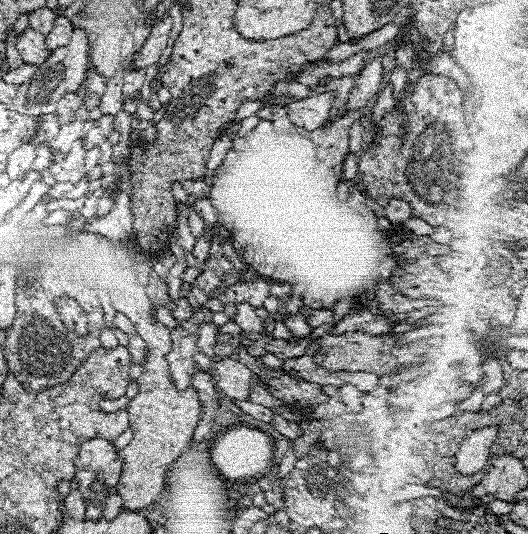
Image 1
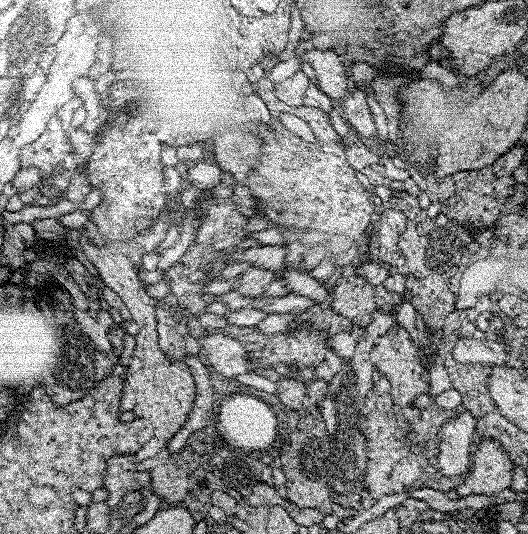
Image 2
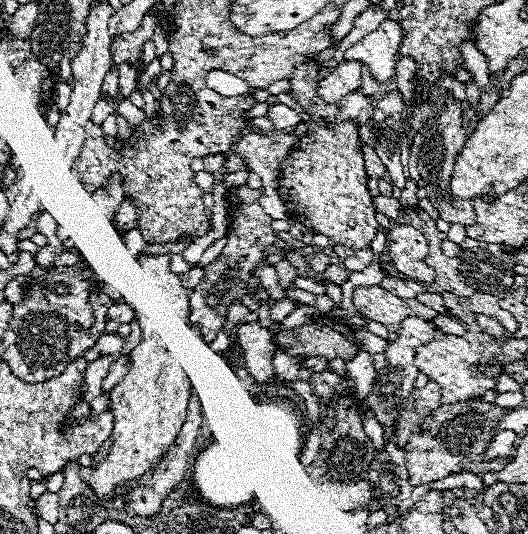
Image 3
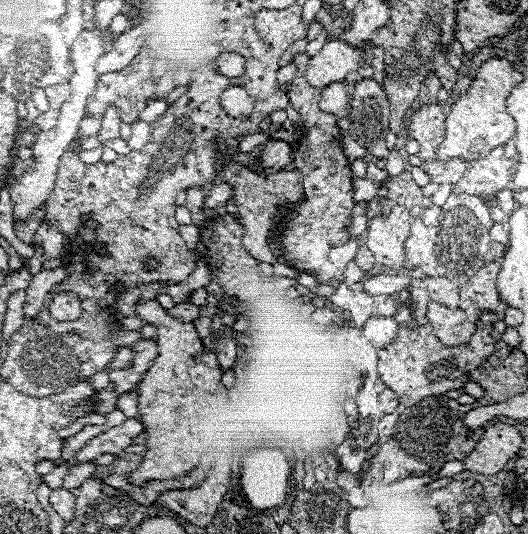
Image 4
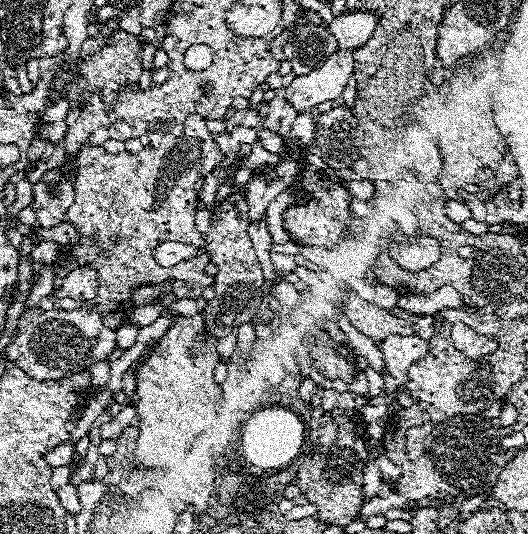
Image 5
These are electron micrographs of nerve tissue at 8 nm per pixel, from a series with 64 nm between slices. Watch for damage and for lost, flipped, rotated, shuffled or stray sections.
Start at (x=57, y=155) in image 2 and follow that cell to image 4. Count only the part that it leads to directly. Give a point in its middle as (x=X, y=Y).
(x=131, y=201)

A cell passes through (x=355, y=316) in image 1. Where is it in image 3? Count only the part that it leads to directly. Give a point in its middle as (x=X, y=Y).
(x=402, y=289)

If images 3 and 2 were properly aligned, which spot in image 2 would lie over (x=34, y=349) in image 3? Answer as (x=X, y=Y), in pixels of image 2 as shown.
(x=66, y=369)

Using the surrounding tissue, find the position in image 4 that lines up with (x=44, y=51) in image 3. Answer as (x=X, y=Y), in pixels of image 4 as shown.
(x=14, y=99)

